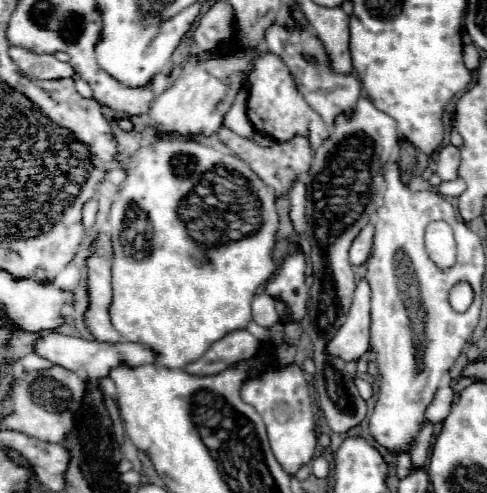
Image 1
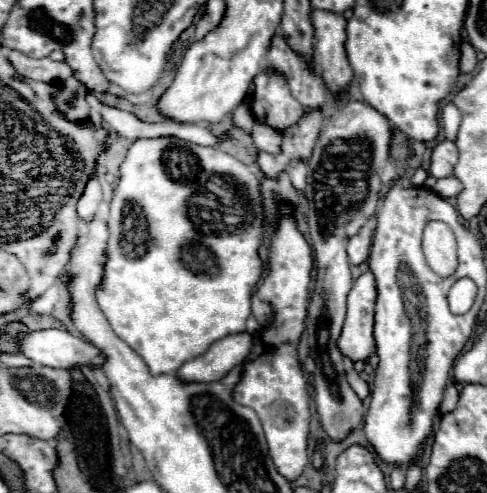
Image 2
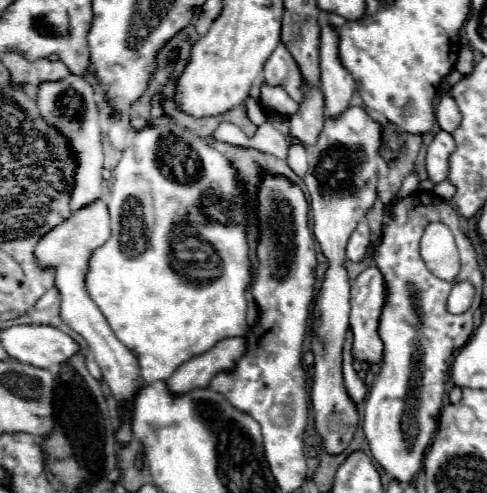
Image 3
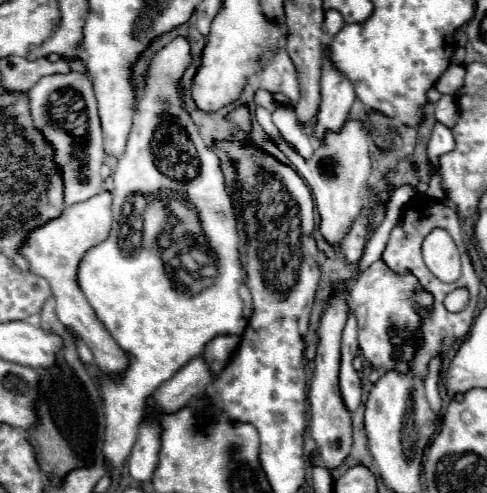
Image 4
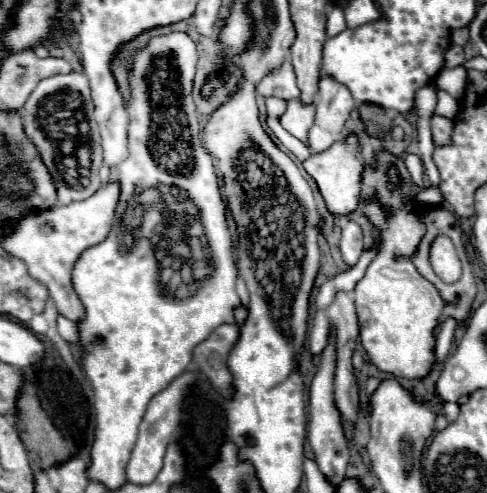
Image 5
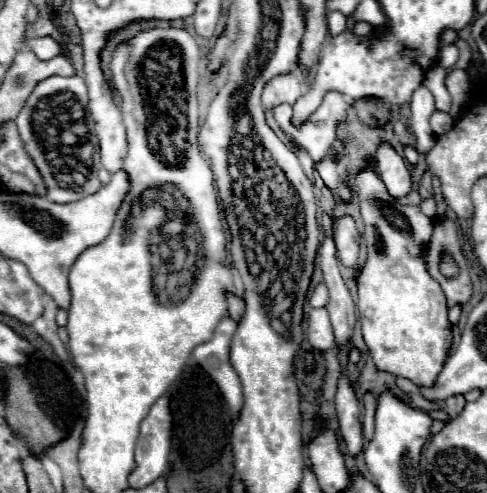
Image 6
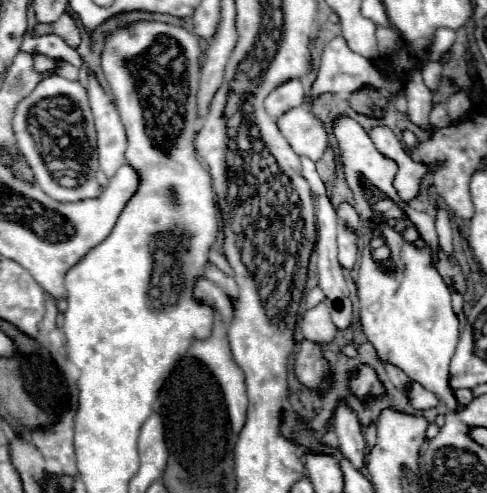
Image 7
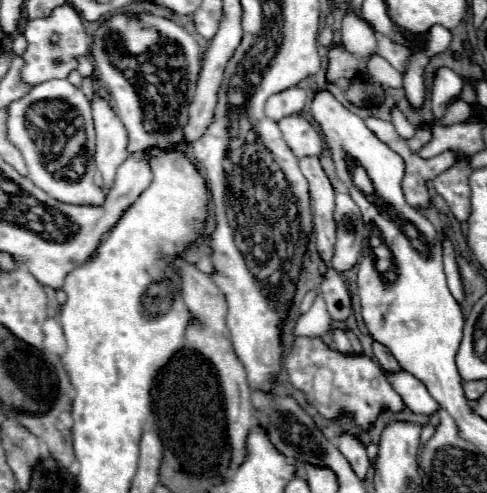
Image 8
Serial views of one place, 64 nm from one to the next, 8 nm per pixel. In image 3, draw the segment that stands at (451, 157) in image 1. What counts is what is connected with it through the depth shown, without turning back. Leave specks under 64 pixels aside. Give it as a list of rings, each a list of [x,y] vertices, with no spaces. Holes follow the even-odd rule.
[[[440,130],[432,144],[428,146],[428,156],[426,156],[426,168],[428,168],[428,178],[436,184],[448,178],[448,156],[456,150],[454,138]]]

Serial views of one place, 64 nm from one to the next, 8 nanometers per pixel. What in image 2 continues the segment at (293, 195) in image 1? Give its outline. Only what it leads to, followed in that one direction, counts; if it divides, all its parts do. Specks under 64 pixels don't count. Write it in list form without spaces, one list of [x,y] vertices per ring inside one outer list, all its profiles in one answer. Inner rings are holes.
[[[292,162],[286,172],[288,172],[290,180],[292,180],[292,186],[298,192],[304,192],[304,188],[306,188],[306,164],[304,162]]]

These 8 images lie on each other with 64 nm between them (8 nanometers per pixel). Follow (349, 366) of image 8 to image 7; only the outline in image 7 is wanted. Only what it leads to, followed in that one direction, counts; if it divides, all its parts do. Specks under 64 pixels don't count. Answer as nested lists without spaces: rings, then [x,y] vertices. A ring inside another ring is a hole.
[[[304,340],[304,344],[298,346],[294,372],[296,372],[298,380],[302,384],[310,386],[310,388],[316,388],[316,386],[324,384],[324,380],[328,376],[328,364],[322,358],[320,344],[314,344],[314,342]],[[360,366],[356,376],[350,380],[350,388],[354,394],[358,396],[366,396],[366,394],[380,394],[382,386],[374,374],[374,370],[370,366]]]

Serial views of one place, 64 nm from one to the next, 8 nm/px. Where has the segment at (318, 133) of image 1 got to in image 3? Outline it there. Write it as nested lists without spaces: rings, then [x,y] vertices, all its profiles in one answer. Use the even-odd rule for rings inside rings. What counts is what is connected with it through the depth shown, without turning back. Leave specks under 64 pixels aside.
[[[268,84],[260,86],[260,106],[270,114],[288,116],[288,118],[296,114],[296,108],[300,108],[300,104],[292,100],[284,92],[284,88],[268,88]]]

